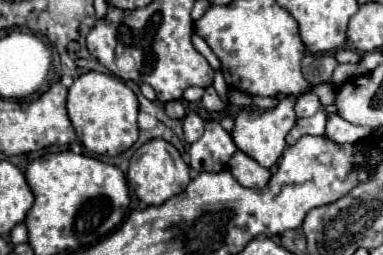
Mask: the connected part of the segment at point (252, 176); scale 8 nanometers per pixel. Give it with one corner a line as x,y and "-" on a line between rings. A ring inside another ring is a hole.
237,151
235,157
231,159
231,165
229,165
229,171
235,175
235,179
243,185
243,187
265,187
271,179
271,171
261,167
255,159
247,157
245,153

